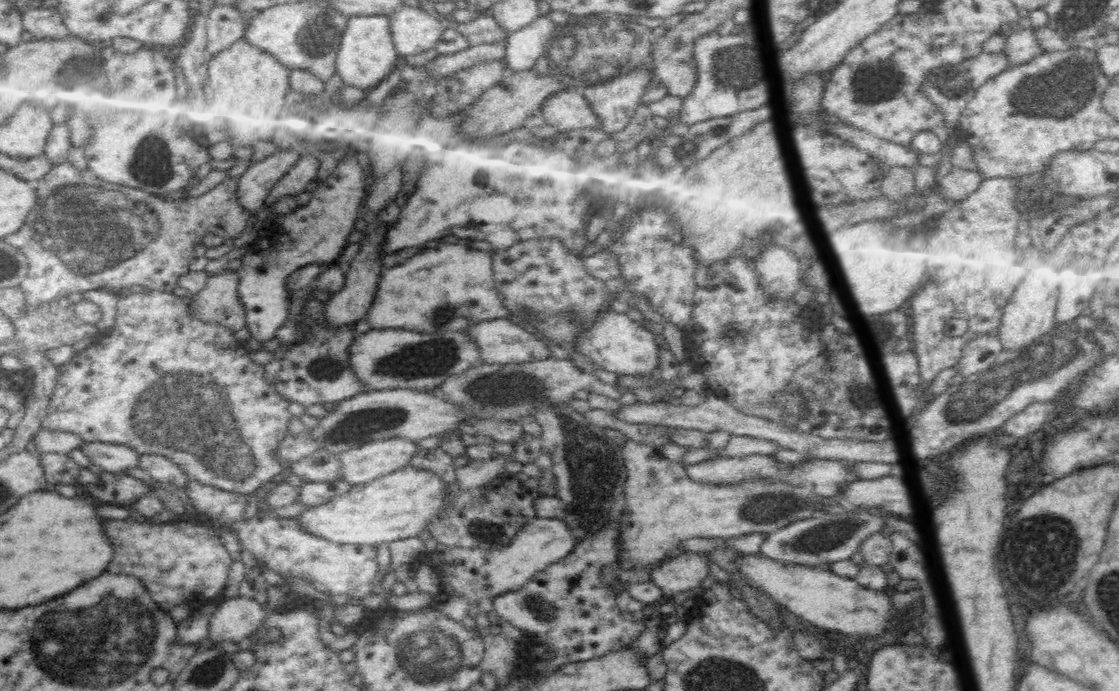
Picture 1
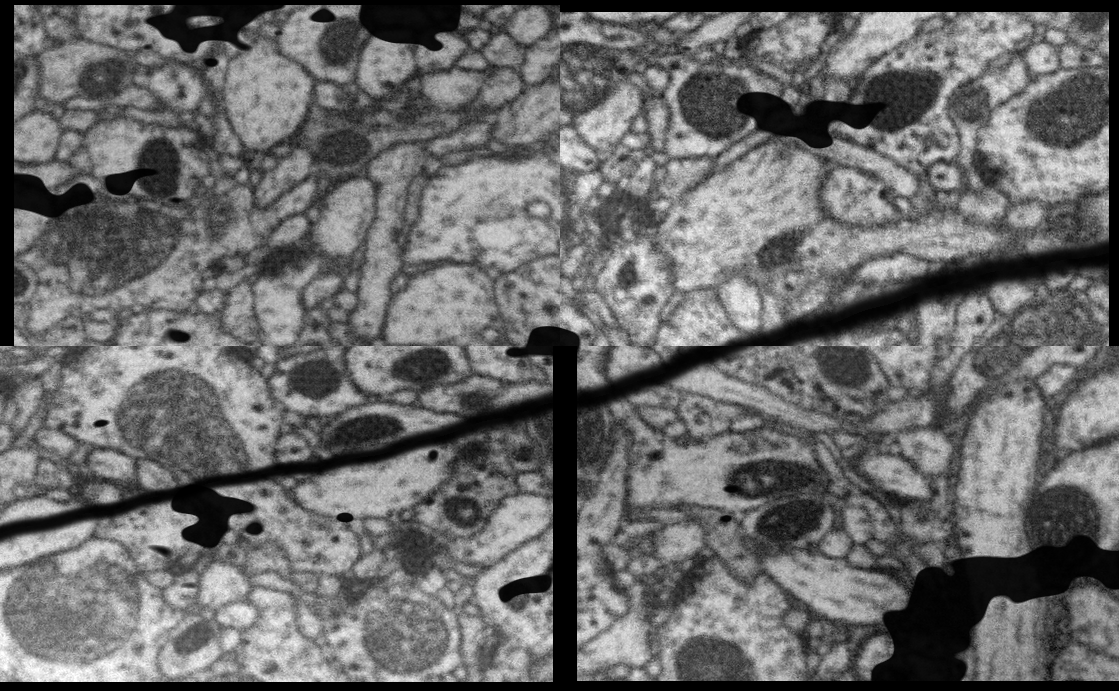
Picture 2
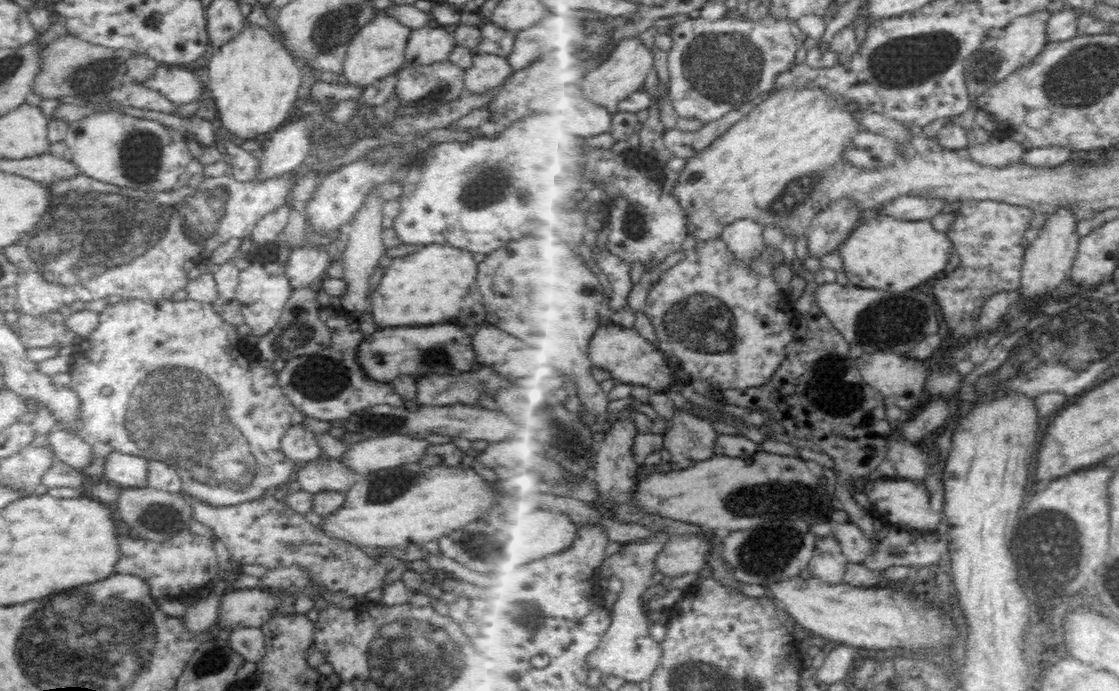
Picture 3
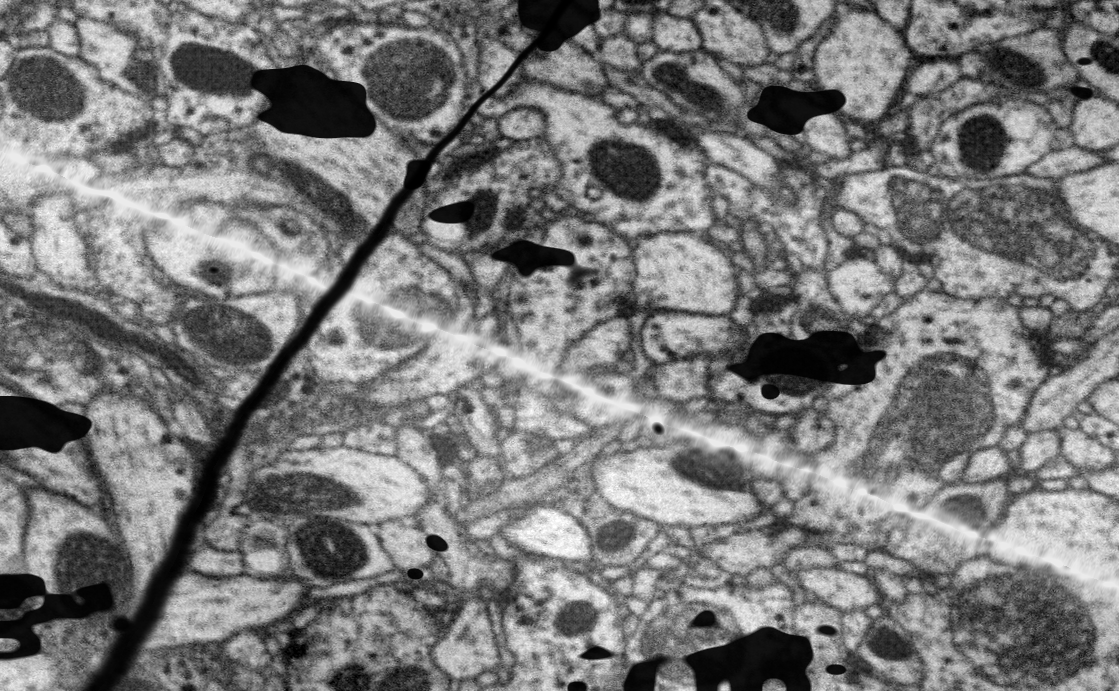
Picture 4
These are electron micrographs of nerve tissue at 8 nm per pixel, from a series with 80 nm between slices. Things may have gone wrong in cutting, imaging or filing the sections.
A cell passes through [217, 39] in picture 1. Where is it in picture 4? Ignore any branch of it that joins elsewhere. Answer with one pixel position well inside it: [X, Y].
[893, 2]

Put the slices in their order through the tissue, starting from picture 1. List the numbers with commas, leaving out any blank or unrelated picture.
1, 2, 3, 4

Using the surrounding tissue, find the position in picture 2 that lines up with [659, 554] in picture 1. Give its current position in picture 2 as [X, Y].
[649, 528]

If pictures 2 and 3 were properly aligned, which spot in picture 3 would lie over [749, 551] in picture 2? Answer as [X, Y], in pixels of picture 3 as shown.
[738, 572]

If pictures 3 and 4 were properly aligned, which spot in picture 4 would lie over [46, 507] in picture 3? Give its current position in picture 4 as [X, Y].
[1077, 501]

